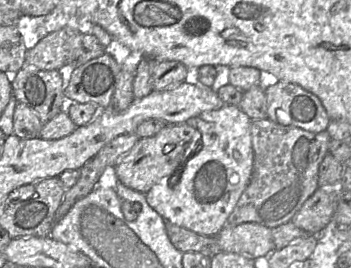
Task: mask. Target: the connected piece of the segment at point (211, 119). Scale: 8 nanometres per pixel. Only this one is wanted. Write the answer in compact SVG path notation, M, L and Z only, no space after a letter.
M224 104L188 121L198 130L196 144L178 172L157 182L145 194L163 219L204 236L217 236L247 187L253 169L252 120L238 105Z

